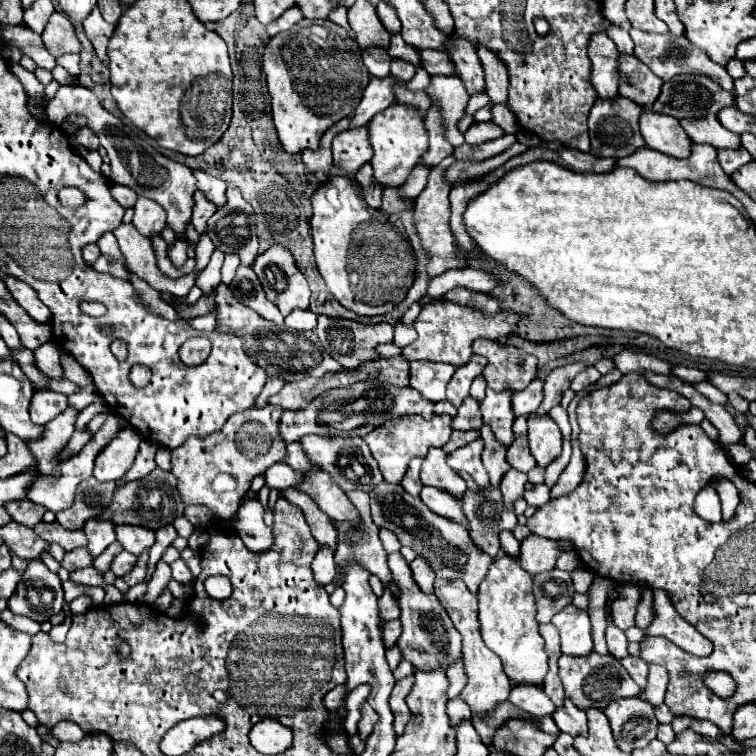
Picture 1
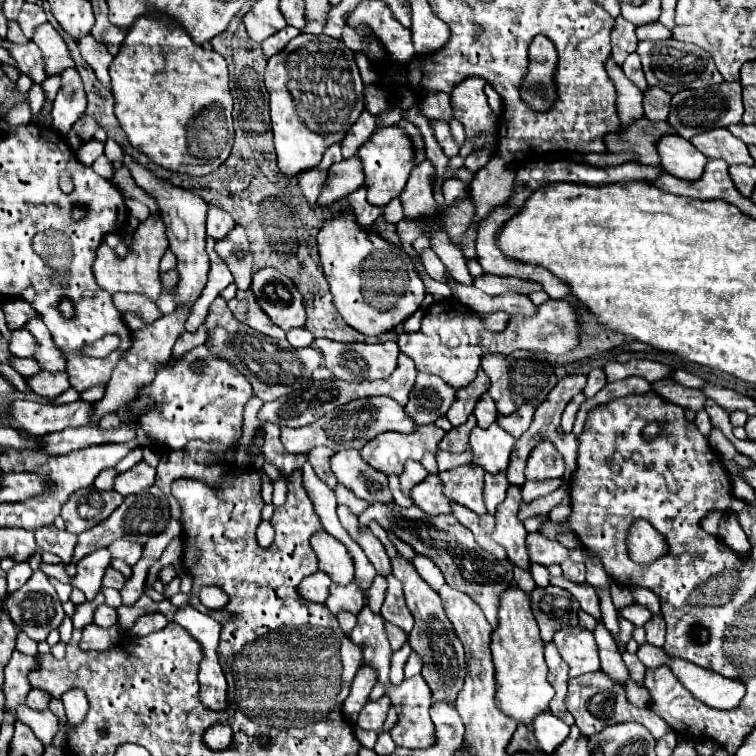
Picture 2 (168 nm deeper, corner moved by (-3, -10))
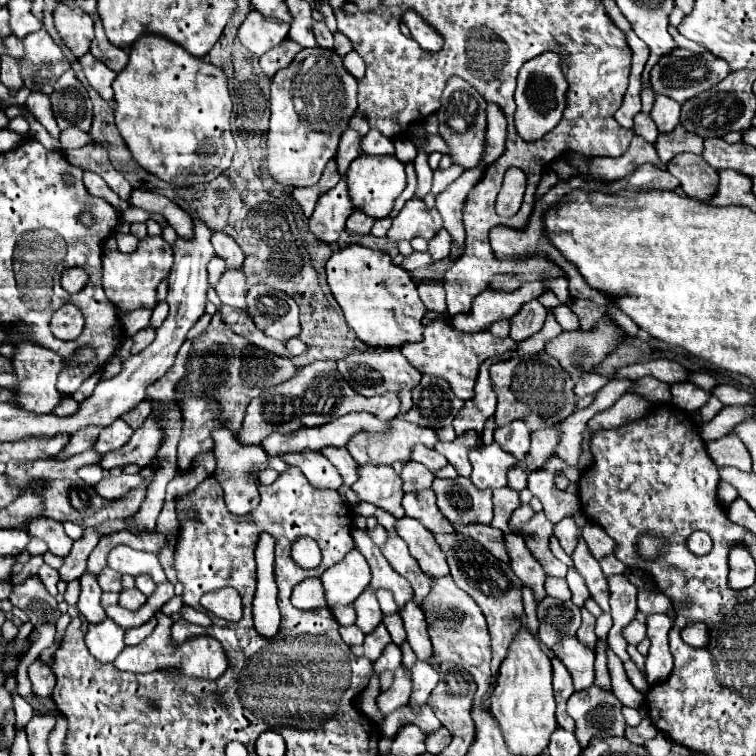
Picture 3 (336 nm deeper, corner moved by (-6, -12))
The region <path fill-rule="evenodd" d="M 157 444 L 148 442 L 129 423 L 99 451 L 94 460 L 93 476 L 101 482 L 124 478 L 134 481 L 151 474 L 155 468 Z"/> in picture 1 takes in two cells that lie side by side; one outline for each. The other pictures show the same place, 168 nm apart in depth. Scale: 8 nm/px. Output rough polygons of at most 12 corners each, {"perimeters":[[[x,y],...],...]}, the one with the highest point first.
{"perimeters":[[[129,423],[99,451],[93,476],[124,478],[143,436]],[[143,439],[125,480],[139,480],[158,468],[157,444]]]}

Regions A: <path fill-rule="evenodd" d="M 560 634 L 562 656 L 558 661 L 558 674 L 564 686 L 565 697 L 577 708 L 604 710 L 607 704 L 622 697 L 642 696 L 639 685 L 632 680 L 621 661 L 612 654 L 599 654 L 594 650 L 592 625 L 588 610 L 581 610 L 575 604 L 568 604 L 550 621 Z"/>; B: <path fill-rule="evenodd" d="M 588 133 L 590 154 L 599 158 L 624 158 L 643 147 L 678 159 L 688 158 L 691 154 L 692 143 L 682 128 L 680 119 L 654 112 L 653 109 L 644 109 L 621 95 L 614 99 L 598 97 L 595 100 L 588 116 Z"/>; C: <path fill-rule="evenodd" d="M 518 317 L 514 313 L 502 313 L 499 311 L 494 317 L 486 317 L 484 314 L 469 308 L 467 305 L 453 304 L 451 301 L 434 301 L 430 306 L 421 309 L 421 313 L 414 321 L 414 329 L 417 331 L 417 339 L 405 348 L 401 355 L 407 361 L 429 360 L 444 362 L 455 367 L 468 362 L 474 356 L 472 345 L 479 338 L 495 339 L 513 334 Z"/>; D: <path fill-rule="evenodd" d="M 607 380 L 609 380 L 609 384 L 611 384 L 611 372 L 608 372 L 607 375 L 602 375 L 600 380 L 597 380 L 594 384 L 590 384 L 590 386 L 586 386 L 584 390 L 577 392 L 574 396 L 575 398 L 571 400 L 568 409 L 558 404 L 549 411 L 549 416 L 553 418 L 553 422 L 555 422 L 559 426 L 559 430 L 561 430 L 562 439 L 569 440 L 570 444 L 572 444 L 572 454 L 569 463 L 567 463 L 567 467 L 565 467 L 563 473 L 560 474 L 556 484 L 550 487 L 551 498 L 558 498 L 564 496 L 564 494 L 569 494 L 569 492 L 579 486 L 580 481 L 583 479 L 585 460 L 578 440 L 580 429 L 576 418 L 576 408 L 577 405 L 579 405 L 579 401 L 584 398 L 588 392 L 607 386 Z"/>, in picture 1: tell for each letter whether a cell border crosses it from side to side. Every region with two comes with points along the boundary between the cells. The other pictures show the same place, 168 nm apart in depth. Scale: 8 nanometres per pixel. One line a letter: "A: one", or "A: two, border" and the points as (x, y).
A: two, border (593, 649), (584, 655), (562, 653)
B: two, border (644, 109), (638, 118), (638, 126), (646, 146)
C: one
D: two, border (568, 409), (567, 416), (571, 430), (570, 440)

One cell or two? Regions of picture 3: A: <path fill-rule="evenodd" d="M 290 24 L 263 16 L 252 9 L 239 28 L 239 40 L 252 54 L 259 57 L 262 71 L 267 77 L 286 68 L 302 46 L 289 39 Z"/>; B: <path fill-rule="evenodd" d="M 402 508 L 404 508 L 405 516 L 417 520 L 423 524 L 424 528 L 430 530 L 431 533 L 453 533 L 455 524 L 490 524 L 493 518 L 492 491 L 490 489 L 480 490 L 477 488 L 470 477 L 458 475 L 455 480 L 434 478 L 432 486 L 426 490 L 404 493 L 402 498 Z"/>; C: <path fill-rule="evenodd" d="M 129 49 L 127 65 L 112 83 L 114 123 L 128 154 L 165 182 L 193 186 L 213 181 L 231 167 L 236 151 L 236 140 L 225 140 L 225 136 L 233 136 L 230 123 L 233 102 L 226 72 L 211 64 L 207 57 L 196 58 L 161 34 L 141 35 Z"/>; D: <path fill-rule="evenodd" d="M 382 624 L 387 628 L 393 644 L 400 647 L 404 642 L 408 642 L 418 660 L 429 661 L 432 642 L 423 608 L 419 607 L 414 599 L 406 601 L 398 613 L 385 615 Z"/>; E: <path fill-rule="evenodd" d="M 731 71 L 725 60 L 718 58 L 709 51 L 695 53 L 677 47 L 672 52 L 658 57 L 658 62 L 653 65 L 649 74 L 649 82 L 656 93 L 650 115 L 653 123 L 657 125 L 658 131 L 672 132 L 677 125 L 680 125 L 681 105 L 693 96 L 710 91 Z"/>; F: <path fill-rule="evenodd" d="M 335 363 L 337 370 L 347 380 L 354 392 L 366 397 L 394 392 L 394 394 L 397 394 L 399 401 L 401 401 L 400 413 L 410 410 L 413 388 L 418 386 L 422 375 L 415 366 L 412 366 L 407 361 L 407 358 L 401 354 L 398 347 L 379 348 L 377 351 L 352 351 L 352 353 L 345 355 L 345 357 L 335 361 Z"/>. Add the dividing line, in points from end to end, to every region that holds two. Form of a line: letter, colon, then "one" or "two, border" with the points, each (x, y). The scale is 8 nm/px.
A: two, border (288, 37), (285, 37), (259, 57)
B: two, border (430, 487), (435, 494), (436, 505), (454, 524)
C: one
D: two, border (398, 612), (405, 630), (406, 641)
E: two, border (656, 94), (668, 95), (682, 104)
F: one

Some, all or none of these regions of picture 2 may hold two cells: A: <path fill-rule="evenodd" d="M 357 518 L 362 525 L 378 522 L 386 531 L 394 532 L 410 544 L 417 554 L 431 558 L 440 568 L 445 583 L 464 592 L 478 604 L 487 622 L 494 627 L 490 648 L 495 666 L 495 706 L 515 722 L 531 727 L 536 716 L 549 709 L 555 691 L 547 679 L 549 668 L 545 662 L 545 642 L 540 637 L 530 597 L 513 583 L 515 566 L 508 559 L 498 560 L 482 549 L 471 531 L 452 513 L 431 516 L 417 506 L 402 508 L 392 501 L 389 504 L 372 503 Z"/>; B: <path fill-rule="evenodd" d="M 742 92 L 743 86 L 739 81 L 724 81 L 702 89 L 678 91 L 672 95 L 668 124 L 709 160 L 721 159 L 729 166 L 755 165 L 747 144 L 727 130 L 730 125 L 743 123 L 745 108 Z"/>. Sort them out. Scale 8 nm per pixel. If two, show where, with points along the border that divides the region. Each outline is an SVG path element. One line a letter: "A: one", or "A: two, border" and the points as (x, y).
A: two, border (513, 584), (498, 598), (497, 625), (494, 628)
B: two, border (727, 128), (713, 127), (703, 130), (688, 140)

